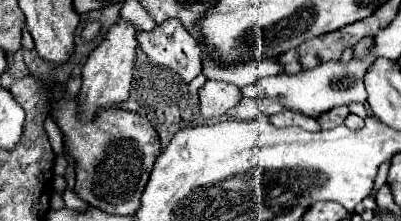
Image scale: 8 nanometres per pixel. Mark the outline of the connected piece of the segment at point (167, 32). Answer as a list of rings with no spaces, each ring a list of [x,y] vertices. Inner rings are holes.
[[[167,20],[153,32],[141,32],[139,46],[151,61],[163,66],[183,66],[183,50],[197,50],[197,66],[201,66],[203,46],[179,24],[179,20]]]

